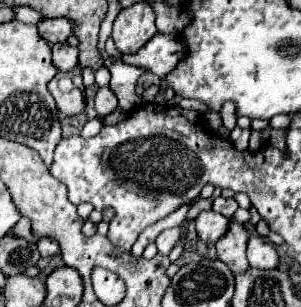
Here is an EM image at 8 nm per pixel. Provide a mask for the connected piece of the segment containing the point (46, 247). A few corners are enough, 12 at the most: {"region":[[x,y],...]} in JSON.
{"region":[[49,236],[37,242],[43,258],[59,254],[59,242]]}

